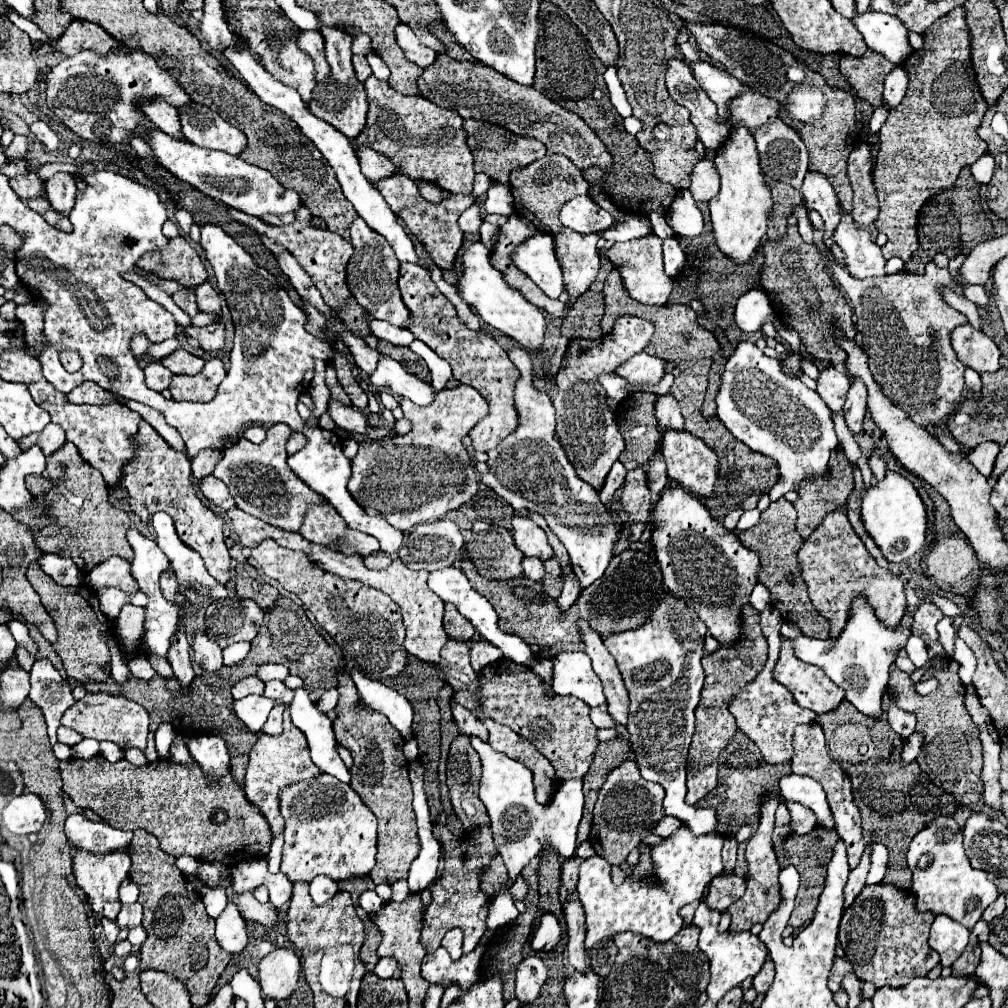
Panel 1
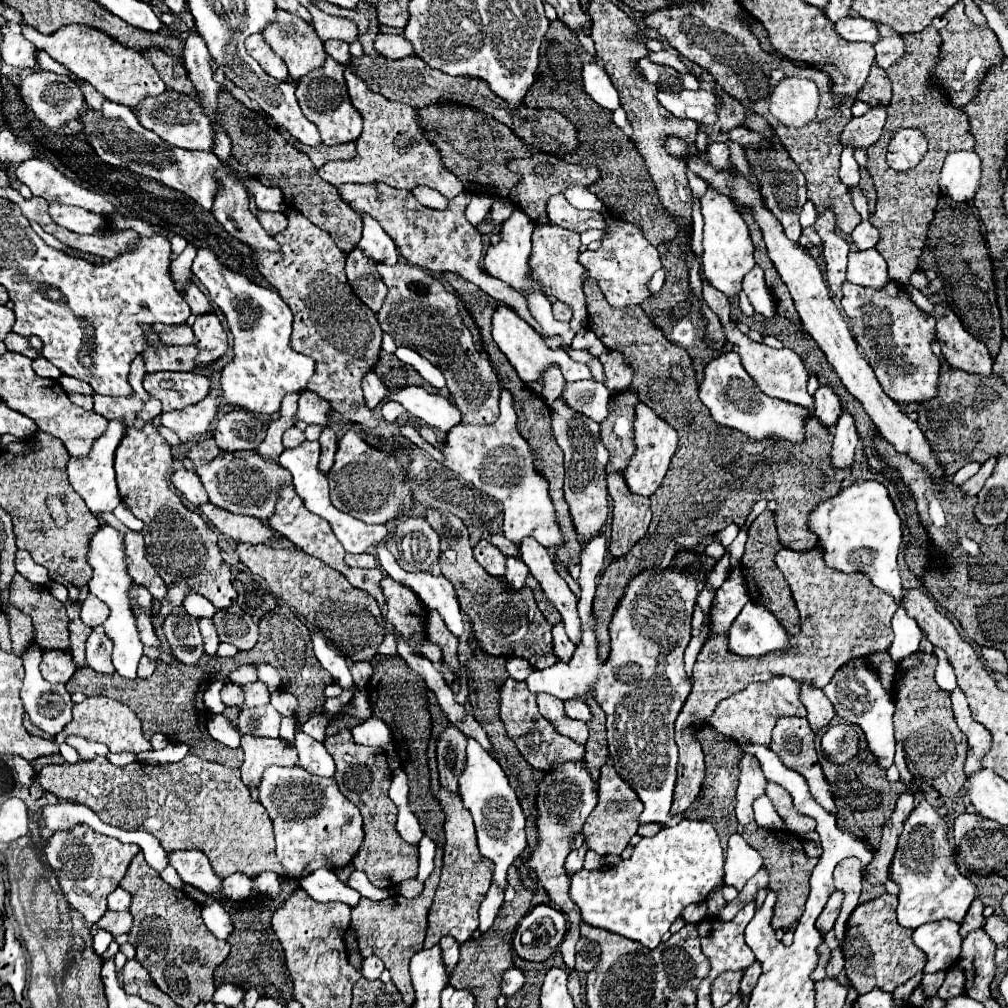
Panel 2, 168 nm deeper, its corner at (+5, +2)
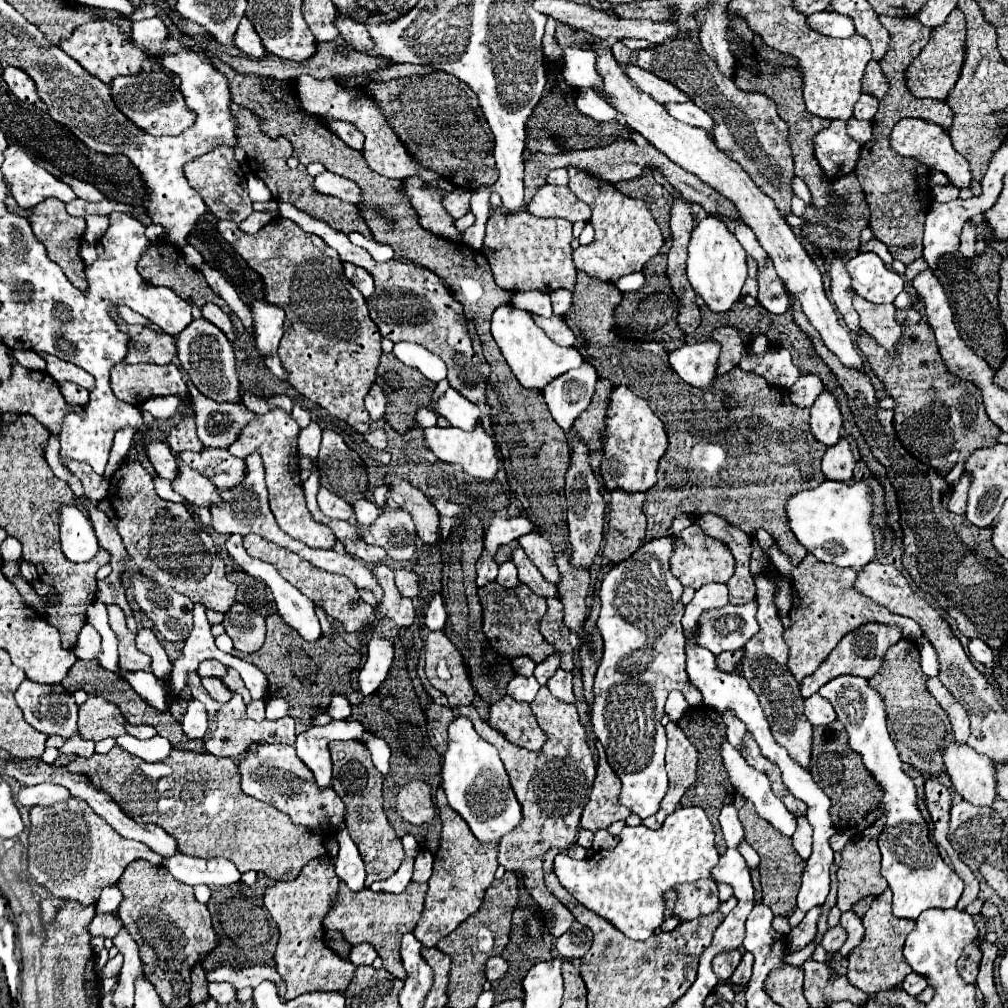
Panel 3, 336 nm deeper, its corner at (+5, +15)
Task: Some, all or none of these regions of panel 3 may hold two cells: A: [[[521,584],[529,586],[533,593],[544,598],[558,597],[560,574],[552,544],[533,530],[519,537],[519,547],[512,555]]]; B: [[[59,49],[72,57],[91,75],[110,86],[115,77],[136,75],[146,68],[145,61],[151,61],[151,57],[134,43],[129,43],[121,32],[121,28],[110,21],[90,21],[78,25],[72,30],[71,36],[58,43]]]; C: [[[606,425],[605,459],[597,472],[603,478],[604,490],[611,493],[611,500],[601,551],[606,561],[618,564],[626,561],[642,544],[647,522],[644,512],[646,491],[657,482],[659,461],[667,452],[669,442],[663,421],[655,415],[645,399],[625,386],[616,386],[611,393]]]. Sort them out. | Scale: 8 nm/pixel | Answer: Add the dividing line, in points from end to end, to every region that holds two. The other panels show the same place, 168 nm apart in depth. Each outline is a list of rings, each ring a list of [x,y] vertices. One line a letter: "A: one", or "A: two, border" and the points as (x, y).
A: two, border (519, 545), (530, 562), (549, 582), (555, 585)
B: one
C: two, border (609, 491), (620, 487), (625, 490), (643, 490), (645, 492)

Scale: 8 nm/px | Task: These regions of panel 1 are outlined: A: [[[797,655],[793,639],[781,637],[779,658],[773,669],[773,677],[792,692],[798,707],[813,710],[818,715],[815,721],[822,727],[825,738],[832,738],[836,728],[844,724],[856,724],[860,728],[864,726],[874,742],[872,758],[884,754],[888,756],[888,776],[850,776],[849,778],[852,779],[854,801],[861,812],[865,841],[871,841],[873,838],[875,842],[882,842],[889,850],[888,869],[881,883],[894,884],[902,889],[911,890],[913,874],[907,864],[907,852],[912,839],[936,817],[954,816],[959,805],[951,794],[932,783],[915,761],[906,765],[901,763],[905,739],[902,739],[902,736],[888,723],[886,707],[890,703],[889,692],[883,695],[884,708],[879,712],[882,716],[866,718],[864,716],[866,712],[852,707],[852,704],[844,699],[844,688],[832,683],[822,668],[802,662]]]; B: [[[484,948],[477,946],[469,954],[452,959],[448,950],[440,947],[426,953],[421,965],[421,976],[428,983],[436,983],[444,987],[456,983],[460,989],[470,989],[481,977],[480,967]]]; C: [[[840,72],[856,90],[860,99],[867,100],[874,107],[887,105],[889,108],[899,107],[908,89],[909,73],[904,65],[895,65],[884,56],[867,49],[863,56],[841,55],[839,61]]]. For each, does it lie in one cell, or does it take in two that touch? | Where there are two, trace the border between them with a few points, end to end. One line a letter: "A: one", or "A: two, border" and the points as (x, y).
A: two, border (843, 698), (834, 709), (818, 715)
B: one
C: two, border (896, 66), (884, 79), (882, 92), (884, 104)

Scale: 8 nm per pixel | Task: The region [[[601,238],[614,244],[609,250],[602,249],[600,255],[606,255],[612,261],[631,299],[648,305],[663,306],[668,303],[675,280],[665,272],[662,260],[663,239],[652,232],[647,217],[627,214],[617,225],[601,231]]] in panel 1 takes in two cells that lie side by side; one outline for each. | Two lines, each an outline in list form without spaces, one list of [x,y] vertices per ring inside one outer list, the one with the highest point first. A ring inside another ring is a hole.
[[[627,214],[617,225],[601,231],[601,238],[616,242],[625,242],[635,238],[642,238],[652,232],[647,217]]]
[[[650,232],[642,238],[613,243],[609,250],[600,251],[600,255],[606,255],[612,261],[613,267],[621,276],[625,291],[628,291],[631,299],[636,300],[637,303],[663,306],[668,303],[672,294],[675,280],[667,276],[665,272],[662,260],[662,240],[654,232]]]

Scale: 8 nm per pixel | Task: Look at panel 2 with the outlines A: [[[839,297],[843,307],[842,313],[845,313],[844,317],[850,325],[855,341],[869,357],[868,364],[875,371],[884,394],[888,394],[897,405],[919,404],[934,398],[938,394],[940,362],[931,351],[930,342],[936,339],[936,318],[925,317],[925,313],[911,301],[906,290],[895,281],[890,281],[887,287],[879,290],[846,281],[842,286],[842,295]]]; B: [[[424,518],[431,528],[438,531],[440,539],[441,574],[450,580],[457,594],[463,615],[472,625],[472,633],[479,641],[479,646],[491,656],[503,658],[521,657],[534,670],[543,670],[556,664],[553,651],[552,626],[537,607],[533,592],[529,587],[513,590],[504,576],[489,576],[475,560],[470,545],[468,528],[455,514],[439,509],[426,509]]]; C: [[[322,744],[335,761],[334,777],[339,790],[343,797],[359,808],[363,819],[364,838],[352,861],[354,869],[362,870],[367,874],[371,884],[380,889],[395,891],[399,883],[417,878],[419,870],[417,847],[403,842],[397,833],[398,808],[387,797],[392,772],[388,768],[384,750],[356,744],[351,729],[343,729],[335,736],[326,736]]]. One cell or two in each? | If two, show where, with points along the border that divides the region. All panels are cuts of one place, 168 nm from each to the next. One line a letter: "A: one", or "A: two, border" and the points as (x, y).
A: one
B: one
C: one

